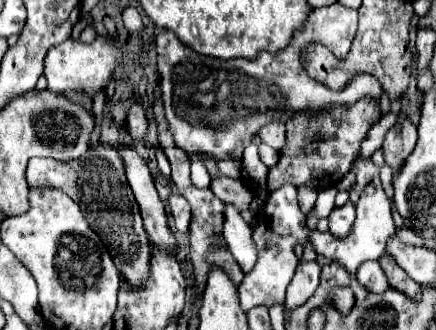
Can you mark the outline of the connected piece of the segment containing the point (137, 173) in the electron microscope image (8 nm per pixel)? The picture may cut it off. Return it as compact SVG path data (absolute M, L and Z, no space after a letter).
M125 144L119 146L119 156L123 160L127 180L135 194L135 200L139 204L141 216L145 220L145 230L147 230L149 238L157 246L175 250L175 236L169 228L163 202L159 200L159 194L155 190L155 184L153 184L153 178L151 178L151 172L149 172L145 160L137 154L137 150L131 150Z

